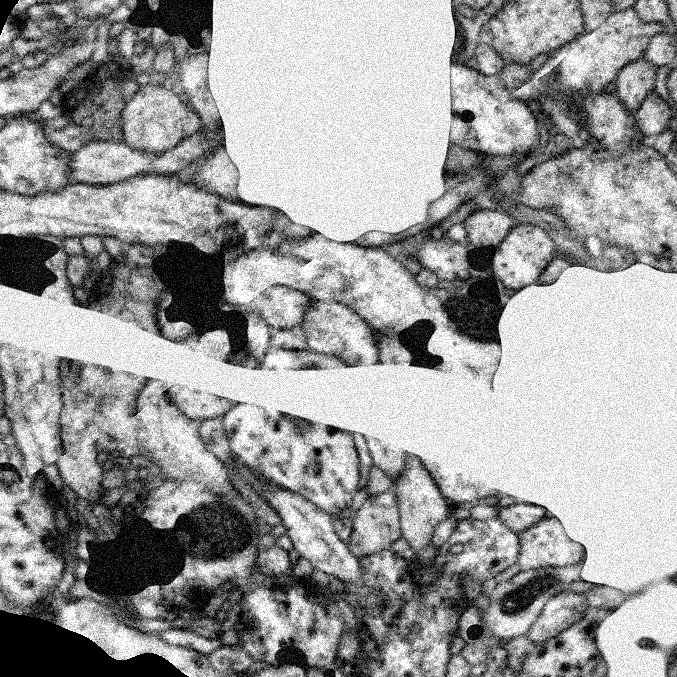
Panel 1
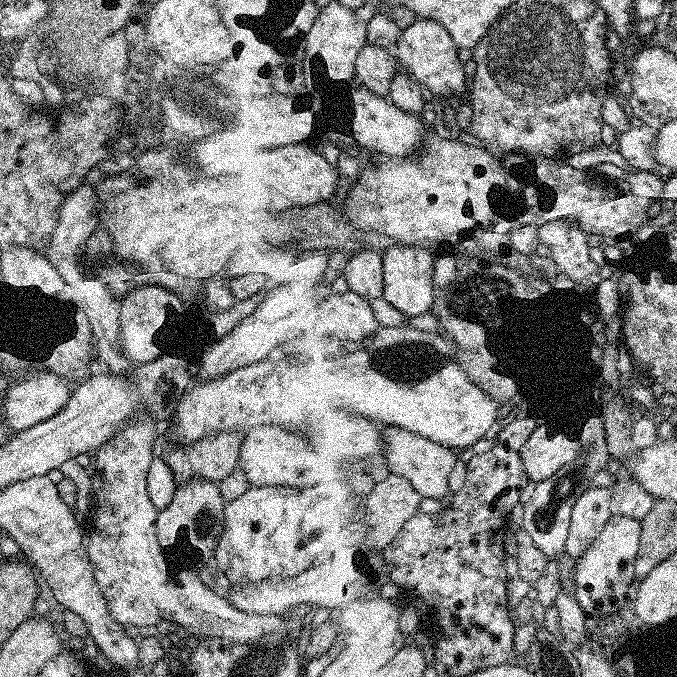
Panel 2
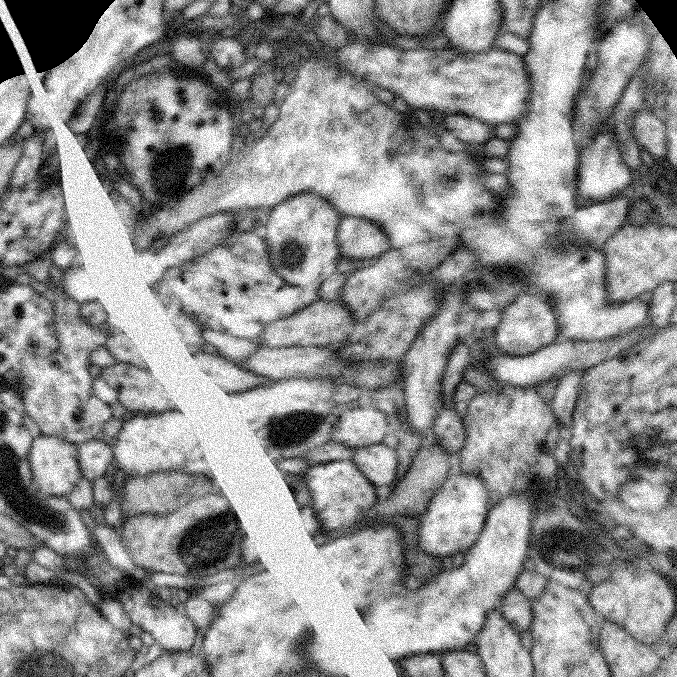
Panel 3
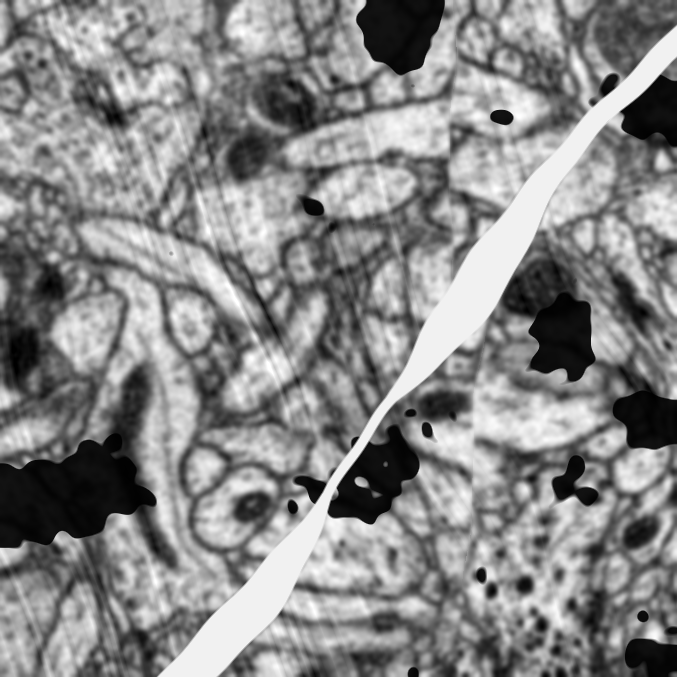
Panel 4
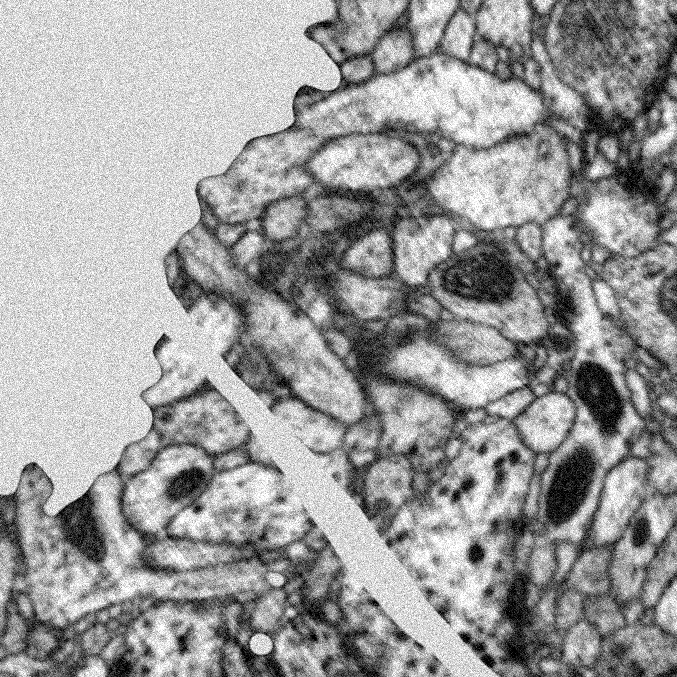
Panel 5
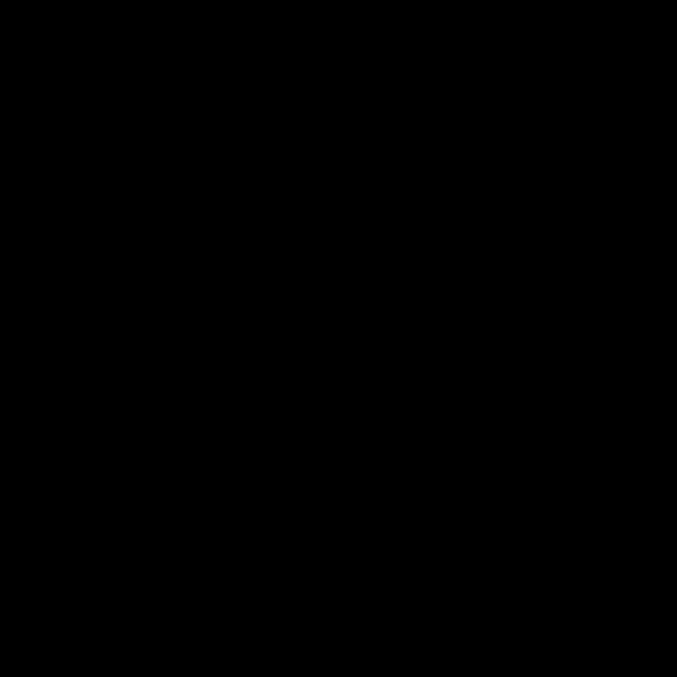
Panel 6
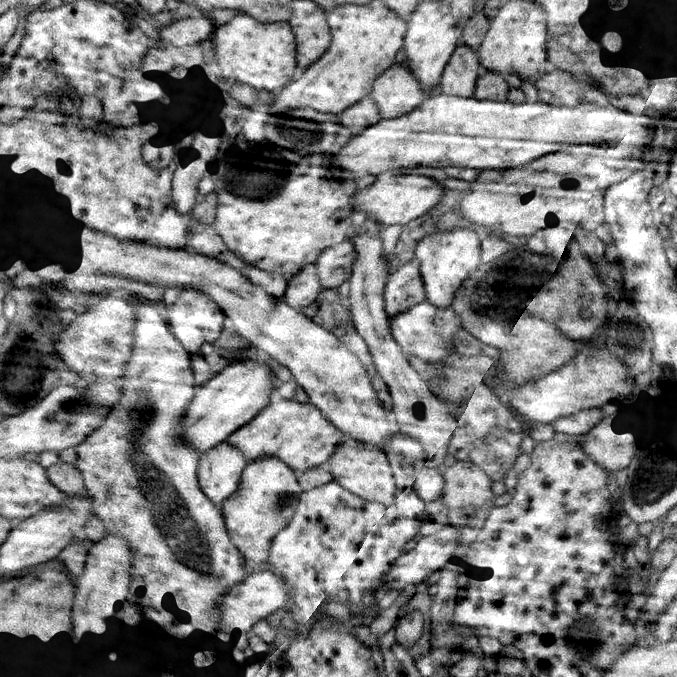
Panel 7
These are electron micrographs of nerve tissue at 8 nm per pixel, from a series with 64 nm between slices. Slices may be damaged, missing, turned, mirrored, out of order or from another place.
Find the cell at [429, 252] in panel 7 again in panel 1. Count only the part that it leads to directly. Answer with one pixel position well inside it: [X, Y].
[518, 263]

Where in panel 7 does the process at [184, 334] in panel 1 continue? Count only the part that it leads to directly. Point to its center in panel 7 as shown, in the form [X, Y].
[221, 473]

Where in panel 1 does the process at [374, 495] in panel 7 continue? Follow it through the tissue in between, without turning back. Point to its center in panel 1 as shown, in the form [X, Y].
[335, 331]

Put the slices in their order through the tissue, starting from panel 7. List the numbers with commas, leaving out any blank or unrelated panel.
7, 5, 4, 3, 2, 1

